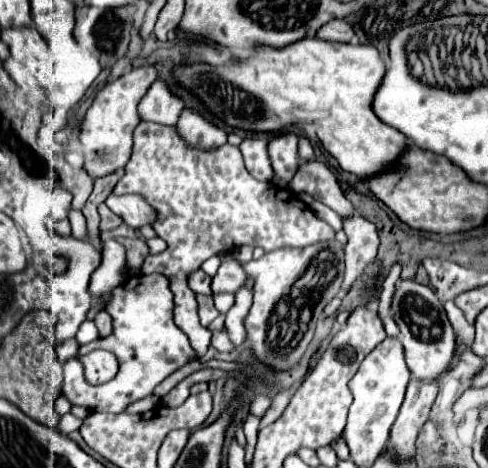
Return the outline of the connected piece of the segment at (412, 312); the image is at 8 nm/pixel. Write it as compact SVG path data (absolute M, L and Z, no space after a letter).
M400 279L392 297L392 311L400 329L408 369L416 379L436 381L448 369L454 351L454 329L448 321L444 305L428 285L422 285L416 279Z

